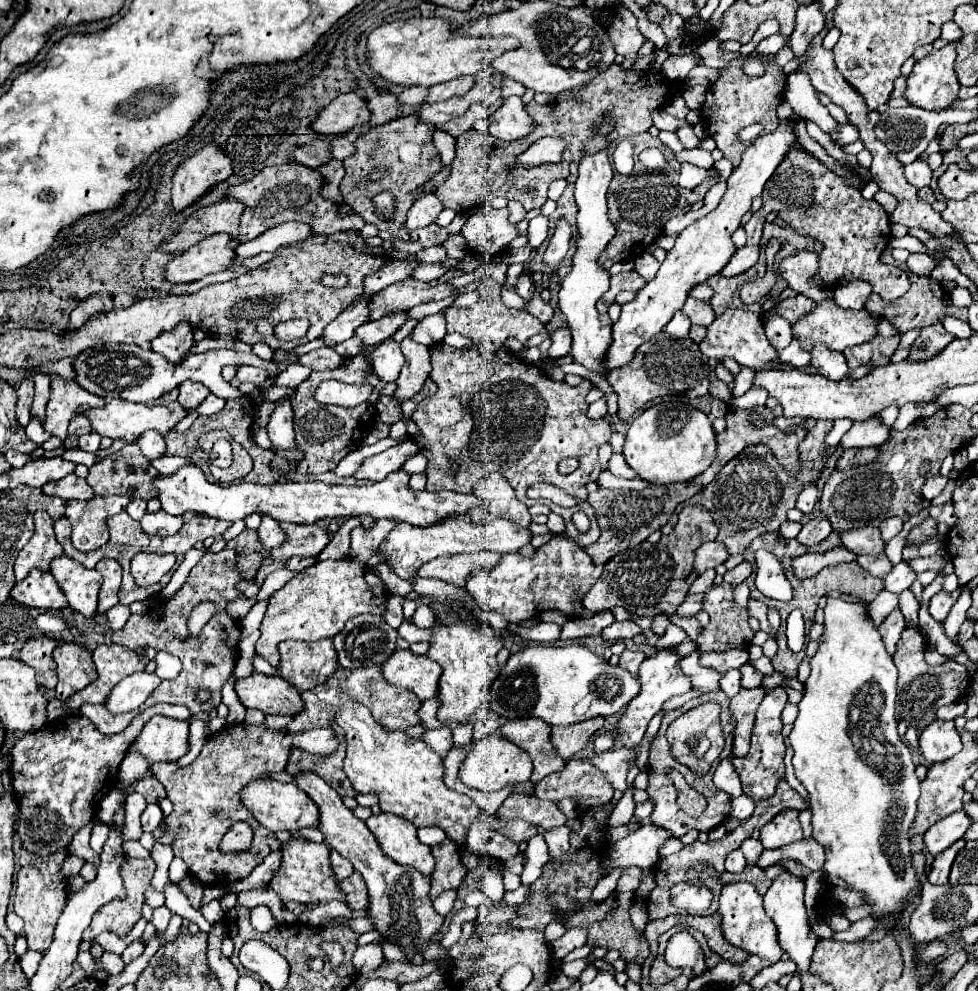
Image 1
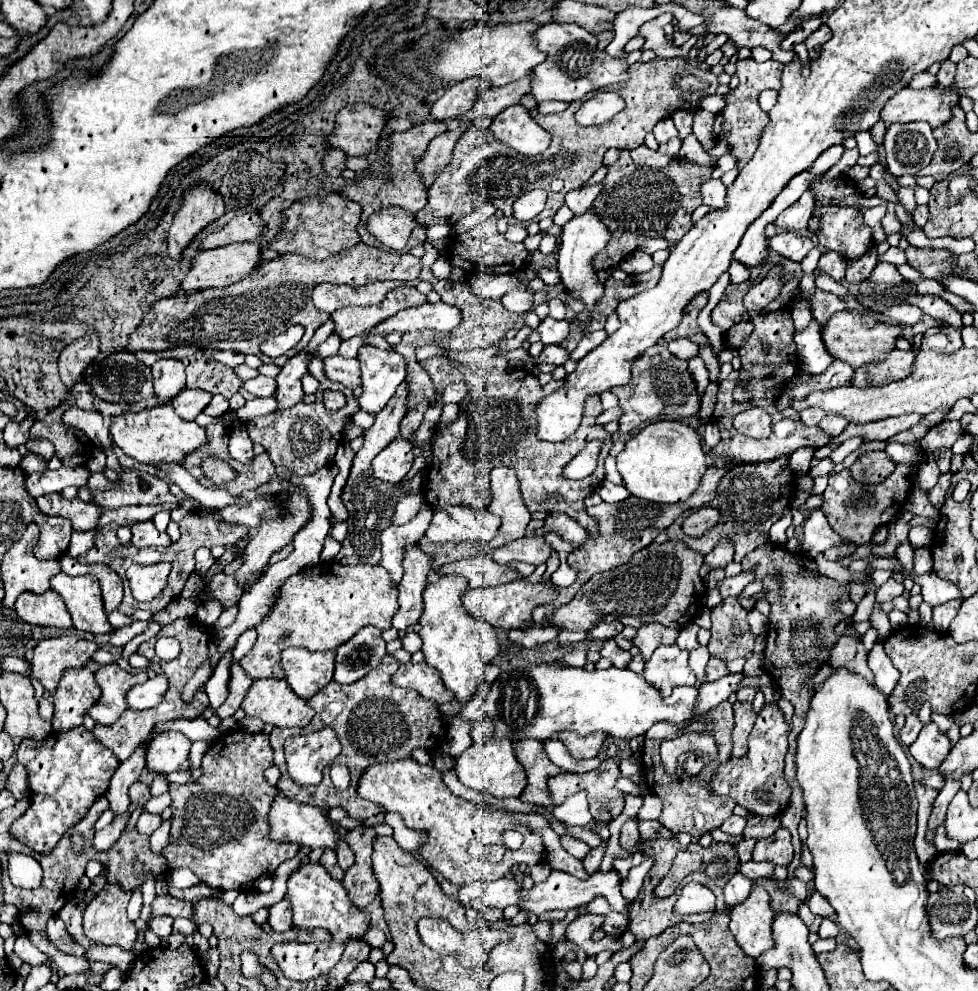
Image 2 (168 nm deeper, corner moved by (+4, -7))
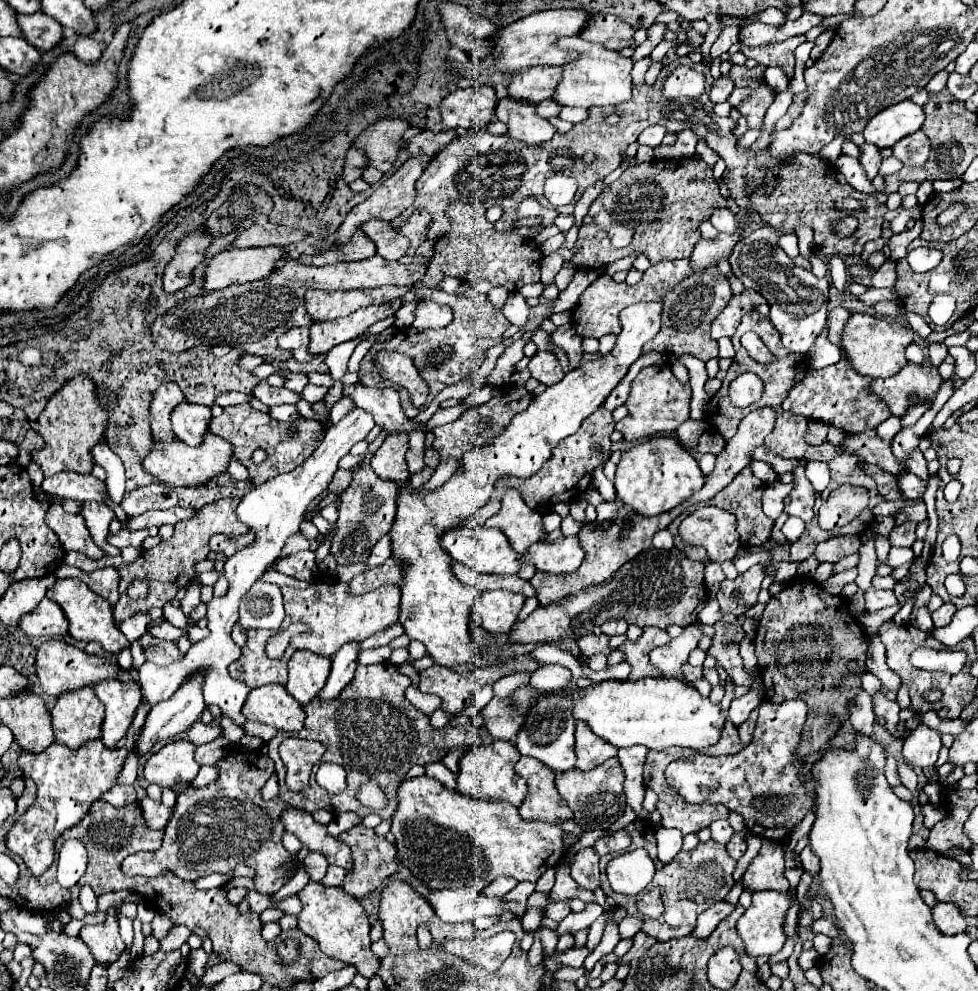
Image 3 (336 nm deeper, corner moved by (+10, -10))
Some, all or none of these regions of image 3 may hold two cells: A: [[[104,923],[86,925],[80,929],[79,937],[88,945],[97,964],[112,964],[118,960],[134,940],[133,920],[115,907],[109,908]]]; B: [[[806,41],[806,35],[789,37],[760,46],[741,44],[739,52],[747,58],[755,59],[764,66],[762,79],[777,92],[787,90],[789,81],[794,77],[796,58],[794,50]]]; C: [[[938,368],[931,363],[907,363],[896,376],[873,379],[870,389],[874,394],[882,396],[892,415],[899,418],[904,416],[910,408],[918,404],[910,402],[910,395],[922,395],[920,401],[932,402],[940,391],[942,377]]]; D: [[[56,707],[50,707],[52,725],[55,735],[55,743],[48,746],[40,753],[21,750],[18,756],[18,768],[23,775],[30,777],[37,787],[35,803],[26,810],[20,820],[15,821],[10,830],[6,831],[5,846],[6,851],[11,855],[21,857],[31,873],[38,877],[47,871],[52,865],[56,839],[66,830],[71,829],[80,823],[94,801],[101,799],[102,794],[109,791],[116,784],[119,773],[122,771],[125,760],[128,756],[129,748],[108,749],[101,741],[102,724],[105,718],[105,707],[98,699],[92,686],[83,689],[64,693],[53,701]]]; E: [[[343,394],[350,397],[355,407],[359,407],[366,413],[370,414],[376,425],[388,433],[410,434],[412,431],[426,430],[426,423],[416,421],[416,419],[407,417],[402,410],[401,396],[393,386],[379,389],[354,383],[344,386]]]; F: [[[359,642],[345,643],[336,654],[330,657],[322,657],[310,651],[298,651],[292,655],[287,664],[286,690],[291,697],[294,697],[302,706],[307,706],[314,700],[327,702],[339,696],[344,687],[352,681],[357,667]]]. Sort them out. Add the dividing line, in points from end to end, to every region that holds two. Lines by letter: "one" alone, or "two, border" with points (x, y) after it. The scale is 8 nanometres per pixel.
A: two, border (118, 910), (115, 915), (118, 922), (119, 936), (127, 948)
B: two, border (765, 68), (772, 65), (777, 66), (789, 80)
C: one
D: two, border (100, 739), (89, 740), (76, 749), (57, 741), (55, 742)
E: one
F: two, border (331, 658), (329, 675), (325, 684), (316, 695), (317, 697)

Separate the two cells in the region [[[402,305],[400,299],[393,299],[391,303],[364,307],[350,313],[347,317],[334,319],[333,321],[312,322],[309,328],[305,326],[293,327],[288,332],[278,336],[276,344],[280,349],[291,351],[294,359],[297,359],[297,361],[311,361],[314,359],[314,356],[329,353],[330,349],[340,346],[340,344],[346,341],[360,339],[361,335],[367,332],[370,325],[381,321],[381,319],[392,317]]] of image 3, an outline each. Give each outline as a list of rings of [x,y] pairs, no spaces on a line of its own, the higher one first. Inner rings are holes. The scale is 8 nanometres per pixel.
[[[393,299],[391,303],[364,307],[333,321],[312,322],[309,327],[308,353],[319,356],[346,341],[360,339],[370,325],[392,317],[402,305],[400,299]]]
[[[305,326],[293,327],[288,332],[277,337],[277,347],[291,351],[297,361],[311,361],[314,356],[308,353],[309,328]]]

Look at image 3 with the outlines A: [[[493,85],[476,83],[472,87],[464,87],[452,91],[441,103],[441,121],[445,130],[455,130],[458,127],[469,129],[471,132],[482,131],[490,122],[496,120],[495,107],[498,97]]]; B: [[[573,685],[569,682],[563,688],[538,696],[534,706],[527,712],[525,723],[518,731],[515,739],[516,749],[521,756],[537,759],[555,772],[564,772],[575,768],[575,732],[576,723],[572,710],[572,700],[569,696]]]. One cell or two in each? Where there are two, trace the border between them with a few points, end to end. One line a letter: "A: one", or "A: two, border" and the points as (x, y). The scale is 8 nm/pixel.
A: one
B: one

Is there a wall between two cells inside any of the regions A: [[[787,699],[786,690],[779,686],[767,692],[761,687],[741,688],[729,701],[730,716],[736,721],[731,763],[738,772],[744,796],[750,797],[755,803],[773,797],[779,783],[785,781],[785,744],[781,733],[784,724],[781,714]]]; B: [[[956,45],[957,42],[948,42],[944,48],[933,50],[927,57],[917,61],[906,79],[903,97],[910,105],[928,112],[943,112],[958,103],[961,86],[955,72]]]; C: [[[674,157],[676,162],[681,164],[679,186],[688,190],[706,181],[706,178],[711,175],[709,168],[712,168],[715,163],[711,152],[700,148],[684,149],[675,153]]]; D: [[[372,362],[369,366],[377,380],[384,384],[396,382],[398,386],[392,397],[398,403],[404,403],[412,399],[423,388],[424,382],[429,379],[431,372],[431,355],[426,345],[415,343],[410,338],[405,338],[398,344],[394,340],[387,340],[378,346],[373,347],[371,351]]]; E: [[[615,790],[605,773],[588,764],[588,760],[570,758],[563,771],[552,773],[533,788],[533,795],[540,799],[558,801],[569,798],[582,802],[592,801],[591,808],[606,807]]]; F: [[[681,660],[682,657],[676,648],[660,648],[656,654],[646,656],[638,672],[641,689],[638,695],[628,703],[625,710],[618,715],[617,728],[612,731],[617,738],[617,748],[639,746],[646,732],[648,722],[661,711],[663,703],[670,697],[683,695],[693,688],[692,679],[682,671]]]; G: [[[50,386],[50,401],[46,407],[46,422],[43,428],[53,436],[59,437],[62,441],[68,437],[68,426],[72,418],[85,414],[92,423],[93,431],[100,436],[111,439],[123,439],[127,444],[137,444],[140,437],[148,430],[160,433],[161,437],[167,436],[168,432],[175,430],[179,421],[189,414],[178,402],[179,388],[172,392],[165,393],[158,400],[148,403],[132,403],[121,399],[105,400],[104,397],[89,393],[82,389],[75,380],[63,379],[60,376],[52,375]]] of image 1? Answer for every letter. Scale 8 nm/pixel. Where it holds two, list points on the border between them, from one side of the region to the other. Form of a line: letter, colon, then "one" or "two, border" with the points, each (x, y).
A: two, border (765, 692), (754, 714), (750, 733), (750, 746), (747, 752), (741, 757), (731, 755)
B: one
C: two, border (681, 164), (687, 162), (695, 166), (708, 168)
D: two, border (399, 344), (404, 362), (395, 381)
E: one
F: one
G: two, border (107, 400), (102, 407), (92, 408), (84, 413)

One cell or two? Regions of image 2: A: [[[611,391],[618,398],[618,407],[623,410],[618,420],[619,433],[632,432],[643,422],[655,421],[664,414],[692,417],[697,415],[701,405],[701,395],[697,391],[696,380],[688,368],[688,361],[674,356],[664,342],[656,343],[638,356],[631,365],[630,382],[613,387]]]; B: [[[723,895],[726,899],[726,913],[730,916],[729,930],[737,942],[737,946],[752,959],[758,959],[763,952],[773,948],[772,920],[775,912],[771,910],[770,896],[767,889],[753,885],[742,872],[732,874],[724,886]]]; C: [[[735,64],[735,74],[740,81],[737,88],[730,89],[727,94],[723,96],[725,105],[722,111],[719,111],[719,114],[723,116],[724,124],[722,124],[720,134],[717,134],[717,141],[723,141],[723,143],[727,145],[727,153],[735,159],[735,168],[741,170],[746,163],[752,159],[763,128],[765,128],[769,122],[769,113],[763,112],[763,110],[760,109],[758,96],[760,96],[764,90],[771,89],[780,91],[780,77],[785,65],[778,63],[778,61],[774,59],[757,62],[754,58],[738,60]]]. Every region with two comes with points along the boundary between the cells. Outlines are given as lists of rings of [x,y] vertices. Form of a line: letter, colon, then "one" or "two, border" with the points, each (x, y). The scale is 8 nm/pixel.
A: one
B: two, border (753, 885), (742, 902), (727, 908)
C: one

